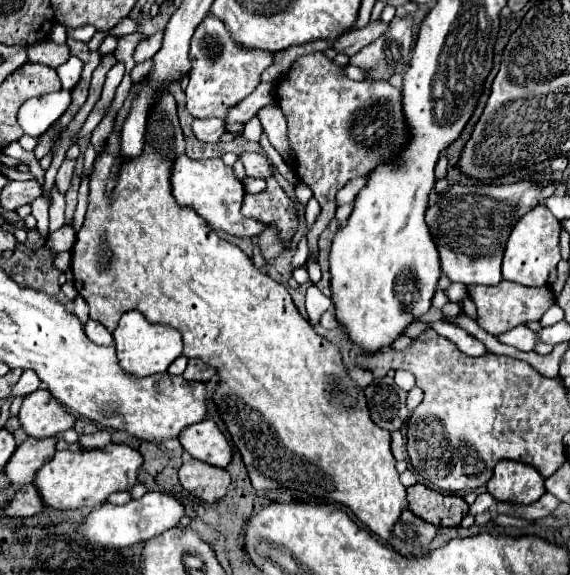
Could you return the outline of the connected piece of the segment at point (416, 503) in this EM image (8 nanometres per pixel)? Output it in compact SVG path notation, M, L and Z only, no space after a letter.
M414 484L408 488L408 508L422 520L434 526L458 526L468 514L468 504L456 494L442 494Z

